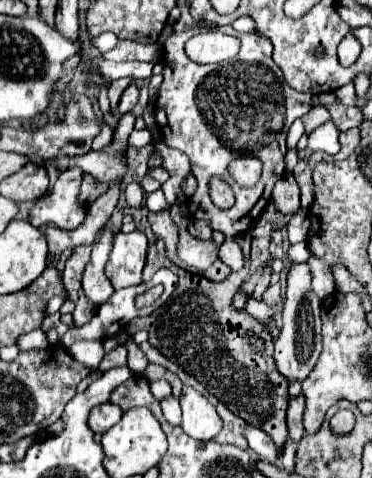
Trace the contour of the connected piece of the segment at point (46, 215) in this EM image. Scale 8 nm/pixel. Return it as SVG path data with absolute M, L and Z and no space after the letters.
M70 167L66 169L52 193L38 199L30 209L30 223L42 227L44 223L52 221L59 229L73 230L80 226L86 217L86 209L78 205L76 195L82 182L82 169Z

